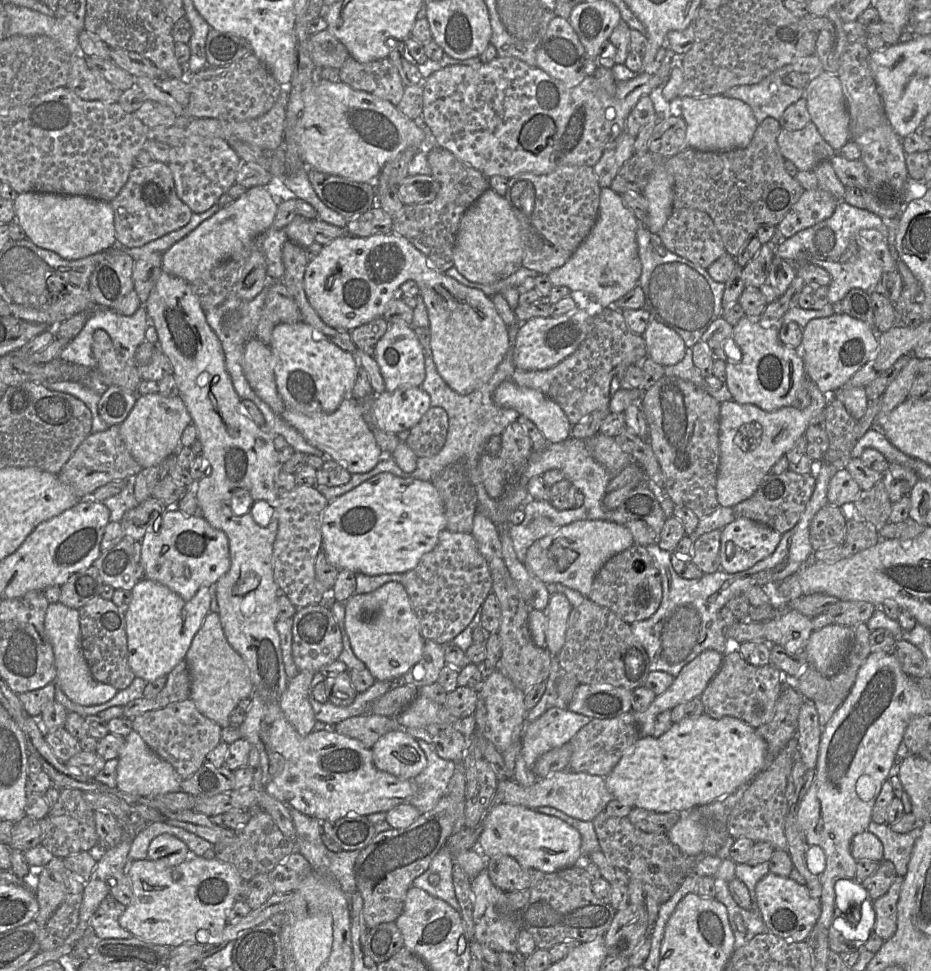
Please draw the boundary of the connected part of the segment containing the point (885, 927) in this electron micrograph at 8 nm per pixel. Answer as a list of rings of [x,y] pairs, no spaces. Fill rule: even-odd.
[[[897,875],[889,890],[873,902],[876,914],[874,932],[884,941],[889,940],[897,929],[897,904],[904,878]]]

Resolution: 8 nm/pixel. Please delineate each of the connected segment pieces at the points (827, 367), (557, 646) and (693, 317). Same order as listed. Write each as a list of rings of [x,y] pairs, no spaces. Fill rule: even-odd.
[[[846,315],[815,318],[802,328],[800,355],[805,375],[826,396],[834,395],[876,352],[878,334],[865,322]]]
[[[562,593],[551,595],[549,604],[543,612],[547,616],[546,643],[552,656],[558,655],[564,643],[569,615],[572,606]]]
[[[639,224],[636,231],[641,275],[638,285],[645,297],[642,309],[659,323],[674,330],[687,348],[701,341],[710,324],[722,316],[722,296],[725,284],[714,281],[707,270],[668,251],[658,234],[652,234]]]

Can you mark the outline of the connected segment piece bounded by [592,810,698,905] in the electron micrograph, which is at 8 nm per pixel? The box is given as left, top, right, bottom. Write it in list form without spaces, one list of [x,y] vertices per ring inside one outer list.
[[[603,810],[592,821],[601,851],[610,863],[624,871],[628,877],[642,881],[645,890],[660,905],[673,896],[697,863],[698,857],[683,854],[666,834],[643,832],[627,816],[614,817]]]

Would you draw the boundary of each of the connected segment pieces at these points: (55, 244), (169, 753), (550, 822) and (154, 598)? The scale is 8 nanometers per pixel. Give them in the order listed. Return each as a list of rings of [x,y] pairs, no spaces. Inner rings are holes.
[[[24,192],[14,200],[15,220],[23,228],[26,238],[40,248],[57,253],[63,259],[77,260],[89,255],[108,250],[117,243],[114,211],[110,202],[85,197],[42,192]]]
[[[190,698],[145,712],[132,720],[132,727],[161,759],[175,768],[183,780],[199,770],[206,755],[222,741],[220,725],[203,715]]]
[[[501,803],[491,809],[484,819],[484,830],[479,836],[478,844],[487,858],[498,854],[508,855],[524,868],[545,873],[579,866],[583,856],[581,836],[577,829],[555,816],[509,803]]]
[[[150,579],[140,580],[131,590],[132,599],[125,612],[128,664],[136,677],[151,682],[167,676],[186,658],[193,638],[210,613],[211,594],[208,586],[202,586],[190,600],[184,600],[168,587]]]

